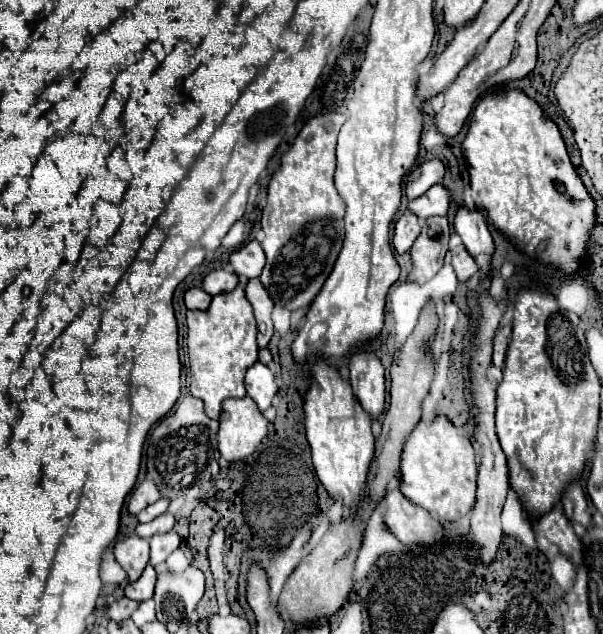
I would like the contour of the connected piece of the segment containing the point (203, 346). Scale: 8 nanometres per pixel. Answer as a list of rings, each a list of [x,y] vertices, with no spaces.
[[[240,278],[240,284],[226,294],[218,294],[212,298],[212,304],[208,310],[190,310],[186,312],[186,322],[188,322],[188,360],[190,360],[190,392],[204,402],[204,412],[208,418],[218,420],[222,402],[226,398],[242,398],[246,396],[244,390],[244,374],[248,366],[252,366],[258,360],[258,346],[256,346],[256,320],[252,314],[252,306],[244,296],[244,286],[246,278]]]

